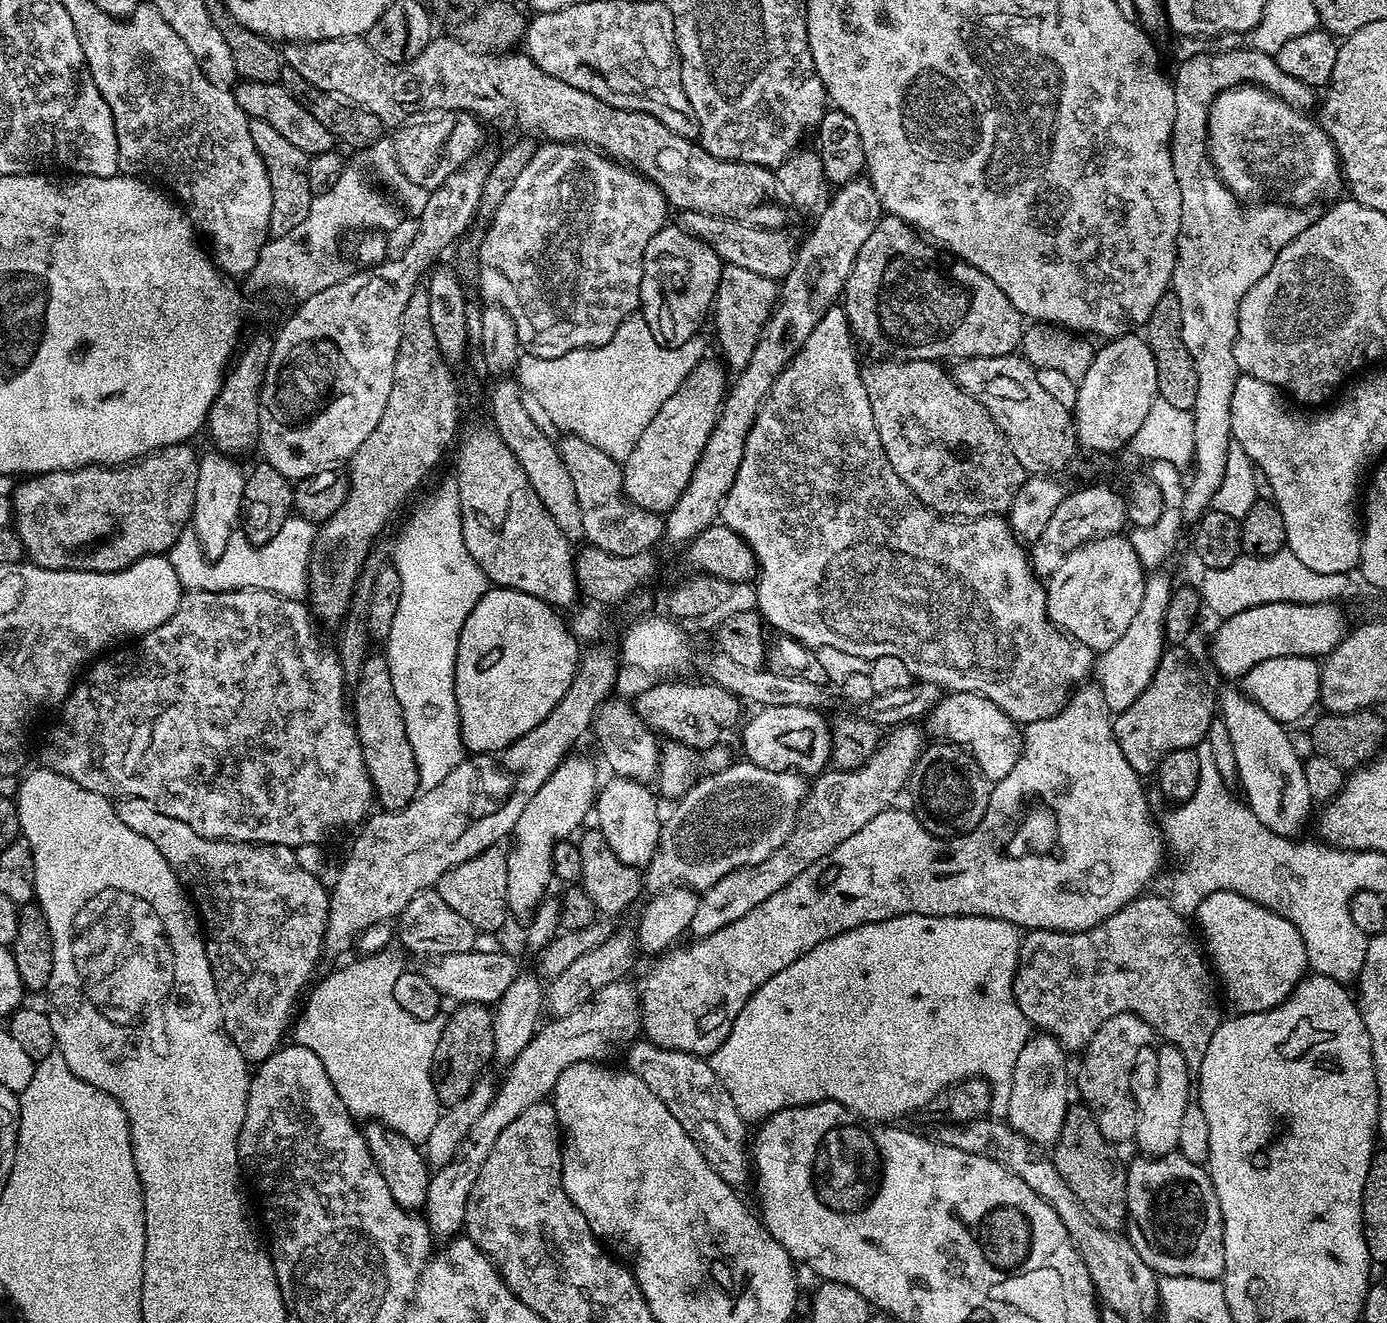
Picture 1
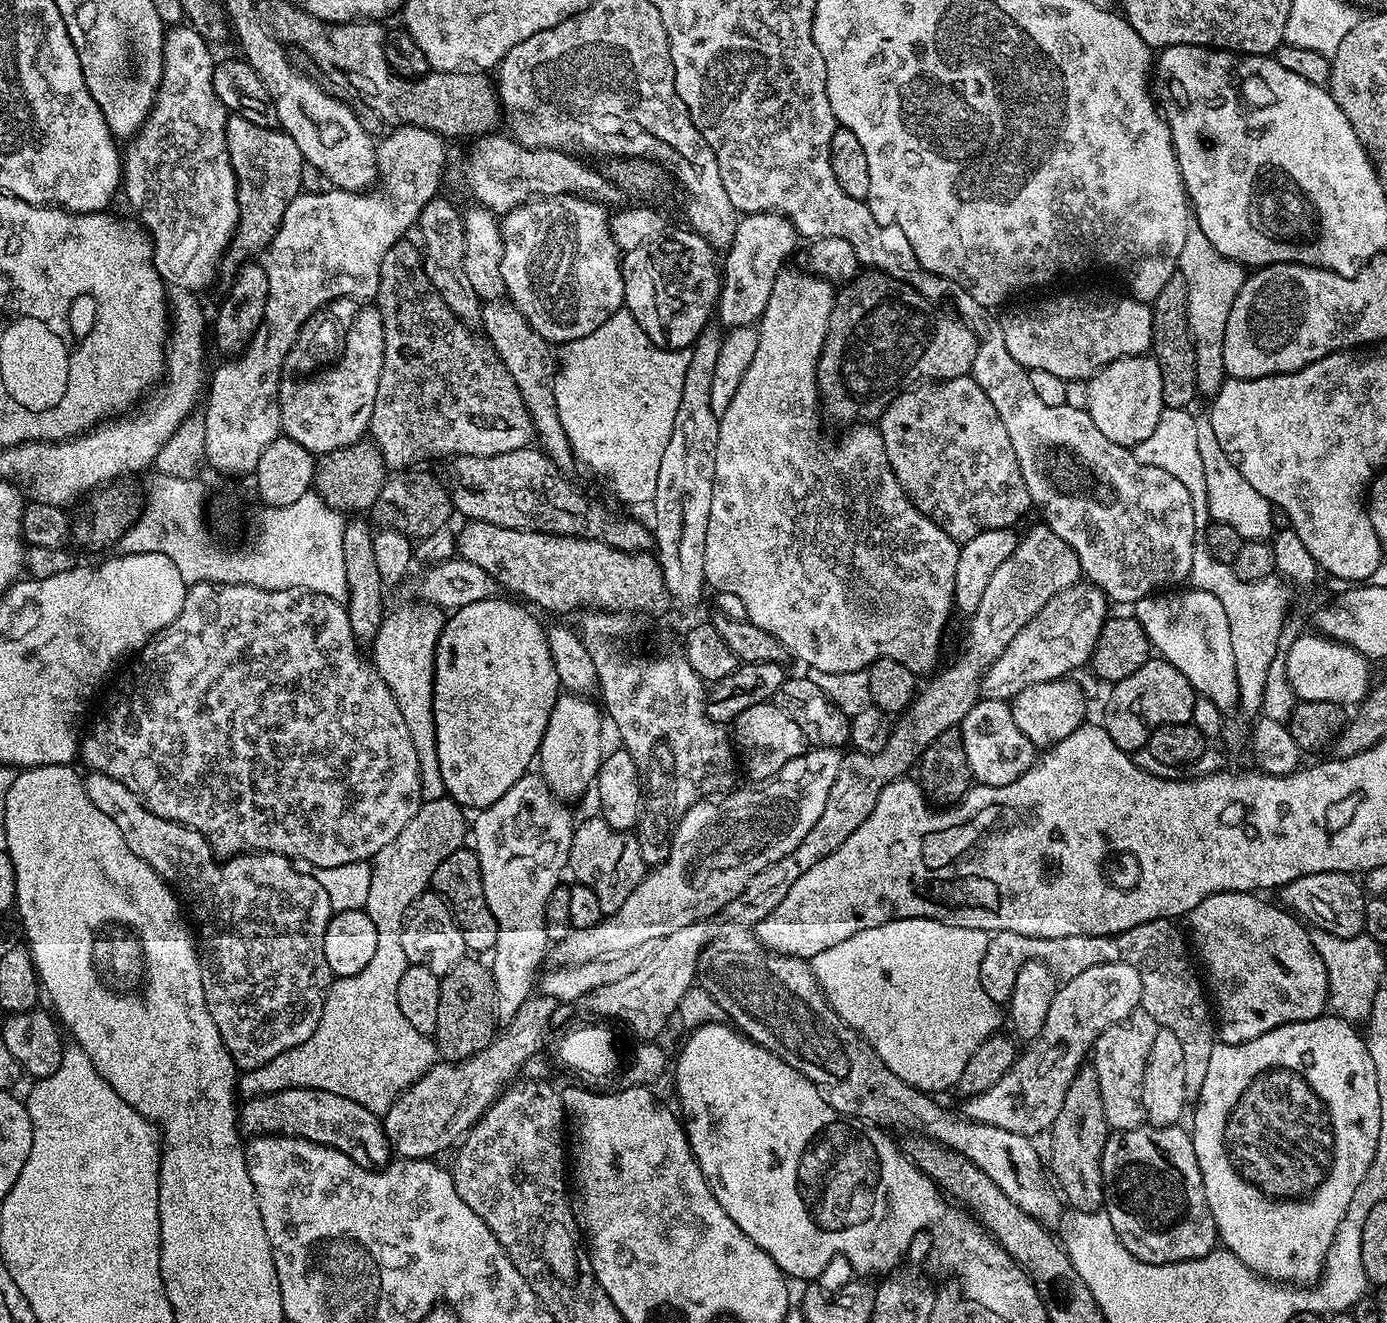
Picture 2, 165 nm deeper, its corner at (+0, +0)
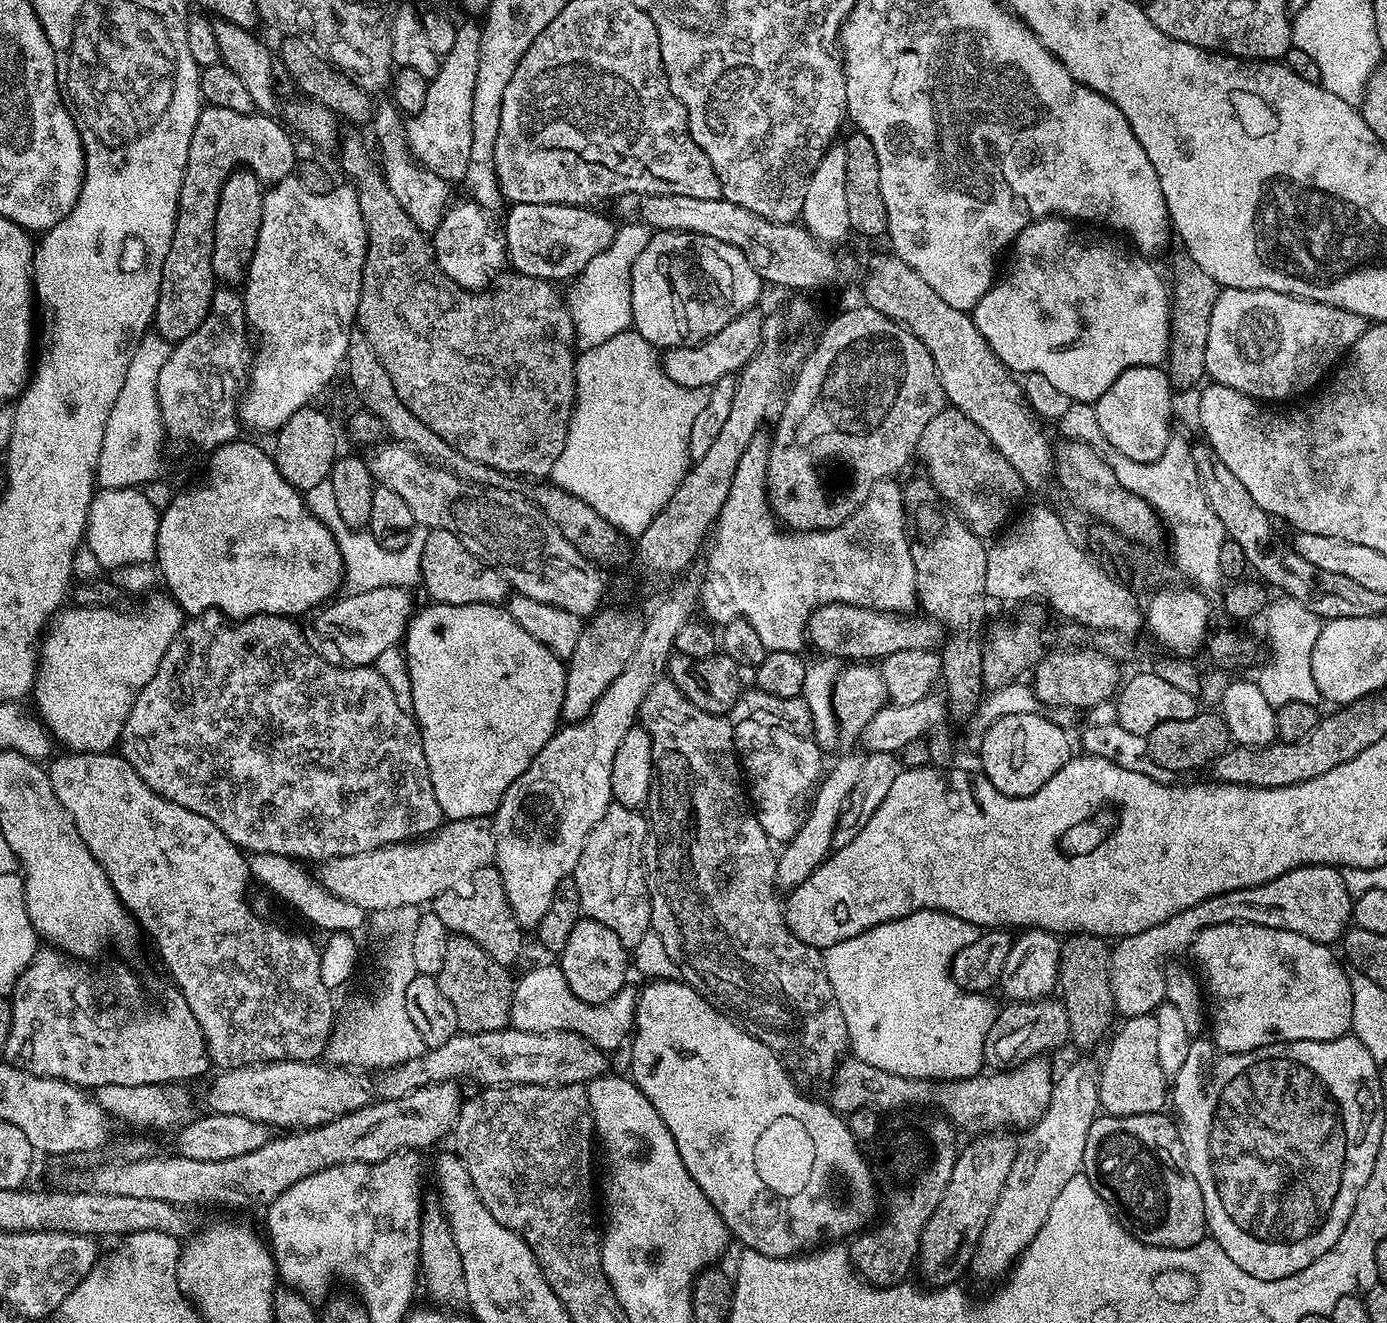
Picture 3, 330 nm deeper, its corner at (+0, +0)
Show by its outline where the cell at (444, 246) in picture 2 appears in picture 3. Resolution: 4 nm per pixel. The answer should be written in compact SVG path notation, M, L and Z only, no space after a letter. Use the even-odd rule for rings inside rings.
M384 98L381 104L377 103L372 111L372 123L370 131L376 135L376 140L380 143L380 164L382 175L390 194L410 214L410 218L426 234L435 232L436 228L442 222L445 208L449 207L448 200L449 181L443 180L438 174L434 174L428 168L422 166L416 161L412 154L408 139L404 136L405 125L400 124L402 113L391 99Z

